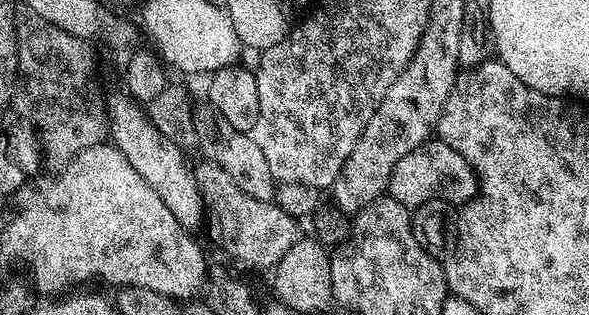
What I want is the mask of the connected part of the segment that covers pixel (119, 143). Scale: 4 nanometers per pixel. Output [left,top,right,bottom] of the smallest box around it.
[109,101,206,232]

